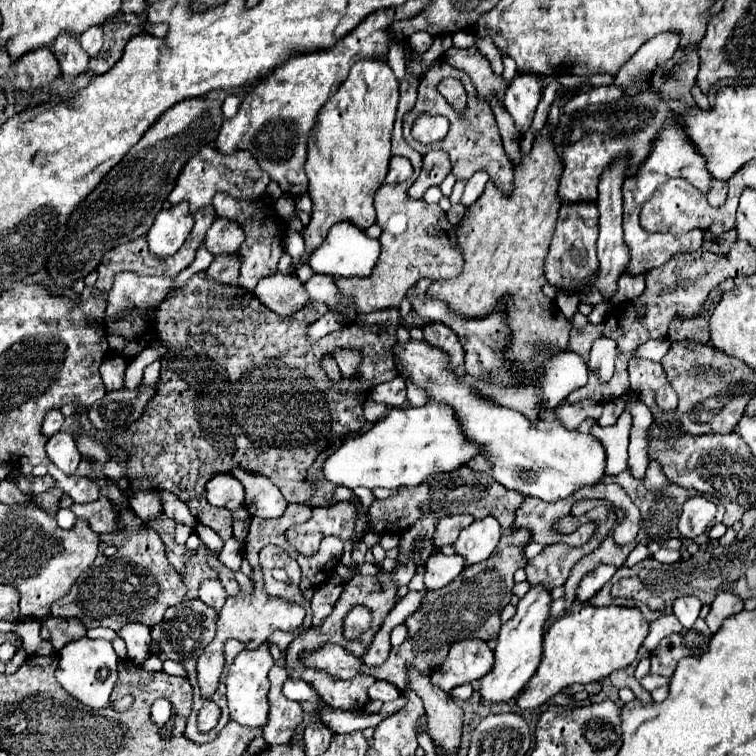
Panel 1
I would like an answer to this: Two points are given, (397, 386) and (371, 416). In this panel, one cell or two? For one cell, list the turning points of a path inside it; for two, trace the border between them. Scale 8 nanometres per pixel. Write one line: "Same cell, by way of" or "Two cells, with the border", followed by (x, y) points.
Two cells, with the border (369, 399), (372, 399), (374, 402), (385, 404), (388, 407), (388, 409)

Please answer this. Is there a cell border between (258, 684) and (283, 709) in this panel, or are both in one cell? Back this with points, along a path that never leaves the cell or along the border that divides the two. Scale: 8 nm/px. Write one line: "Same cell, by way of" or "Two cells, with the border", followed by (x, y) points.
Two cells, with the border (263, 728), (267, 724), (269, 712), (269, 702), (267, 699), (267, 695), (271, 686), (269, 673), (270, 670), (273, 668), (273, 665), (275, 665)

